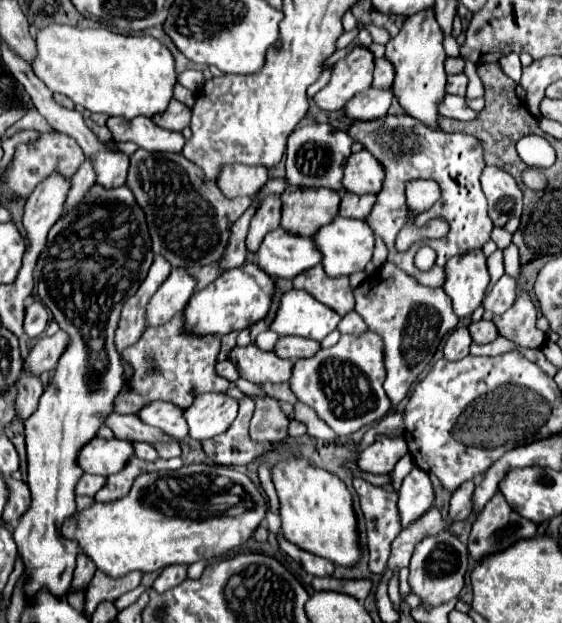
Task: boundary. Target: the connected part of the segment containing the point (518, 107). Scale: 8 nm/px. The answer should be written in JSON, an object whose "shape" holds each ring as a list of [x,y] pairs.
{"shape":[[[486,63],[486,65],[478,65],[478,75],[484,83],[484,109],[480,111],[480,119],[472,121],[472,123],[458,123],[454,119],[446,119],[440,117],[440,129],[444,133],[464,133],[470,137],[476,137],[482,145],[484,151],[484,161],[486,165],[496,165],[500,169],[504,169],[506,173],[510,173],[518,183],[520,183],[520,173],[526,169],[526,163],[518,157],[516,153],[516,141],[528,133],[538,133],[542,135],[536,117],[528,111],[526,103],[514,93],[516,83],[512,79],[508,79],[498,63]]]}

